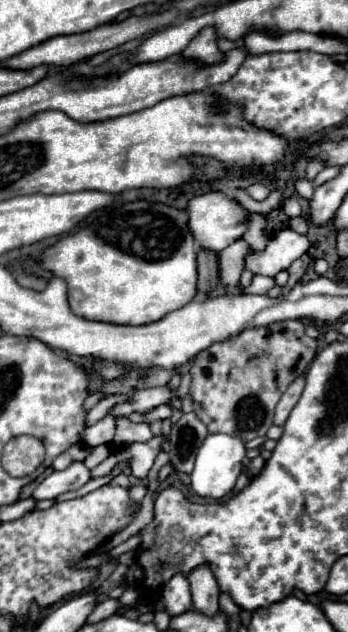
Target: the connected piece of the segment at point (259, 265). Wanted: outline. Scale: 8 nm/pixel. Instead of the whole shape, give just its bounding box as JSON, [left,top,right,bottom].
[246,229,310,277]

